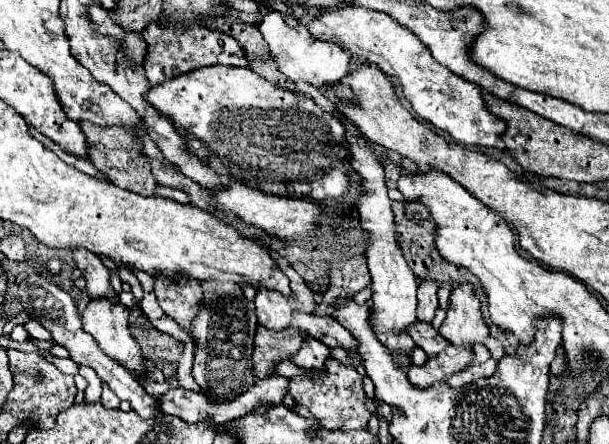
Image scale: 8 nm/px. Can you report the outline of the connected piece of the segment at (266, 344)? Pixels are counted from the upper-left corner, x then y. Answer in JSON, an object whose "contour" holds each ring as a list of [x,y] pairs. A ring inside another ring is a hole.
{"contour":[[[290,324],[282,332],[270,332],[268,328],[258,326],[254,340],[254,376],[268,378],[274,374],[274,366],[282,360],[288,360],[302,346],[300,330]]]}

